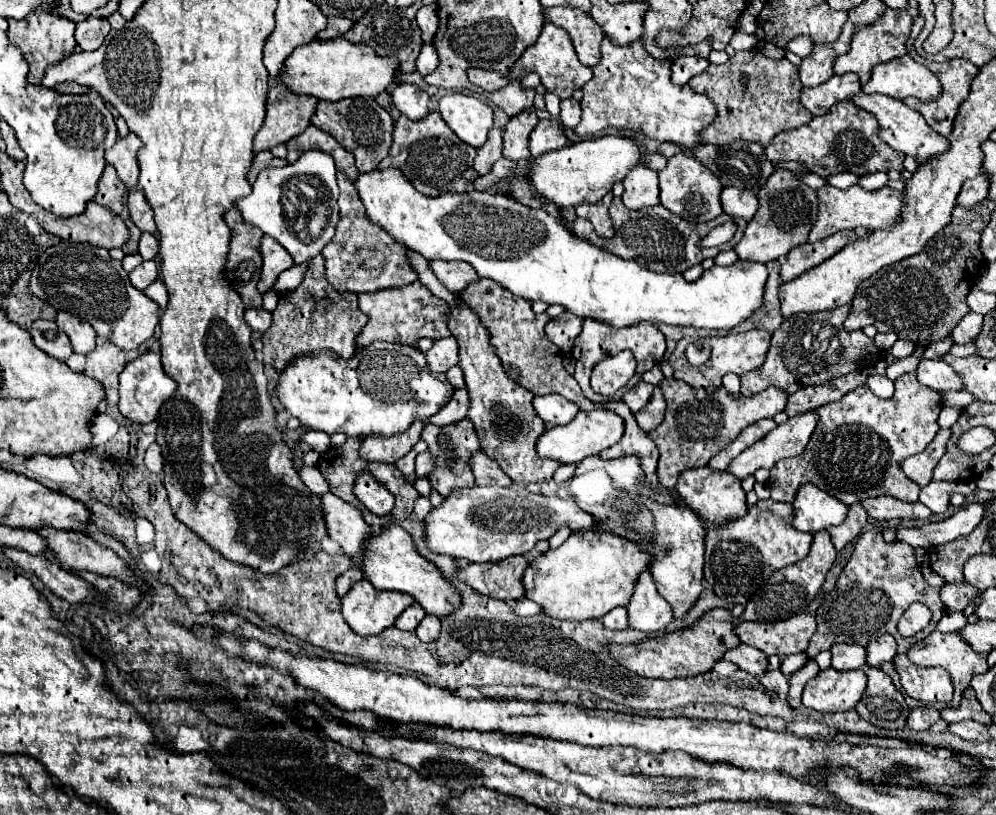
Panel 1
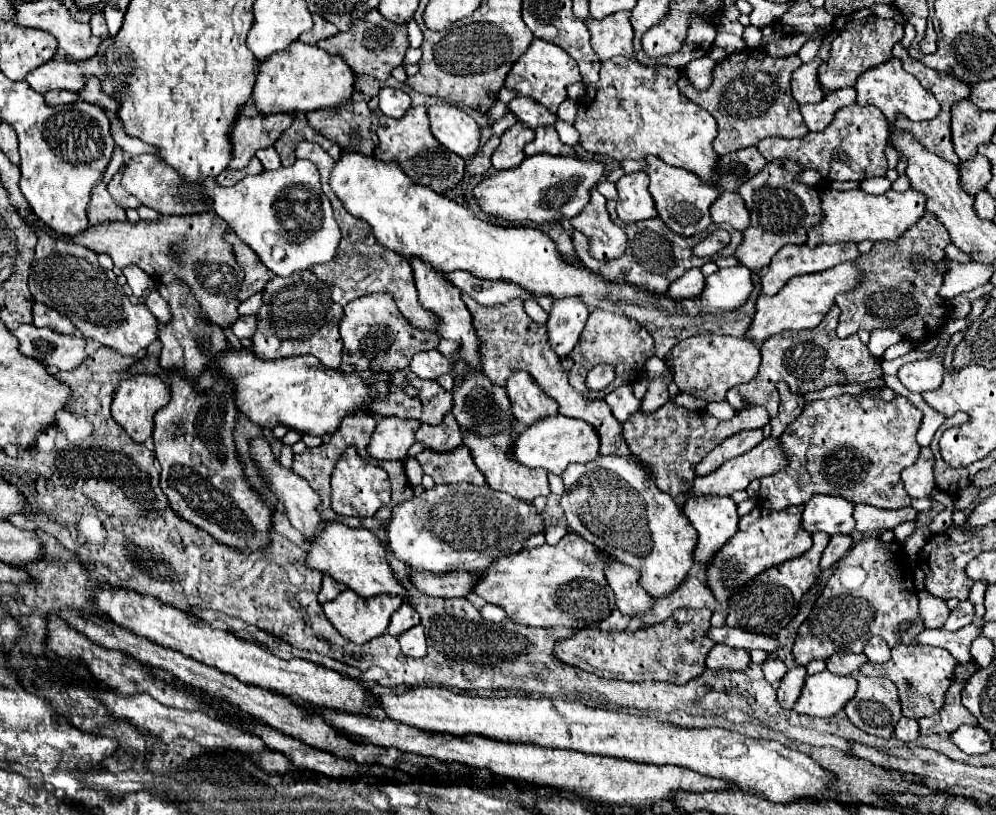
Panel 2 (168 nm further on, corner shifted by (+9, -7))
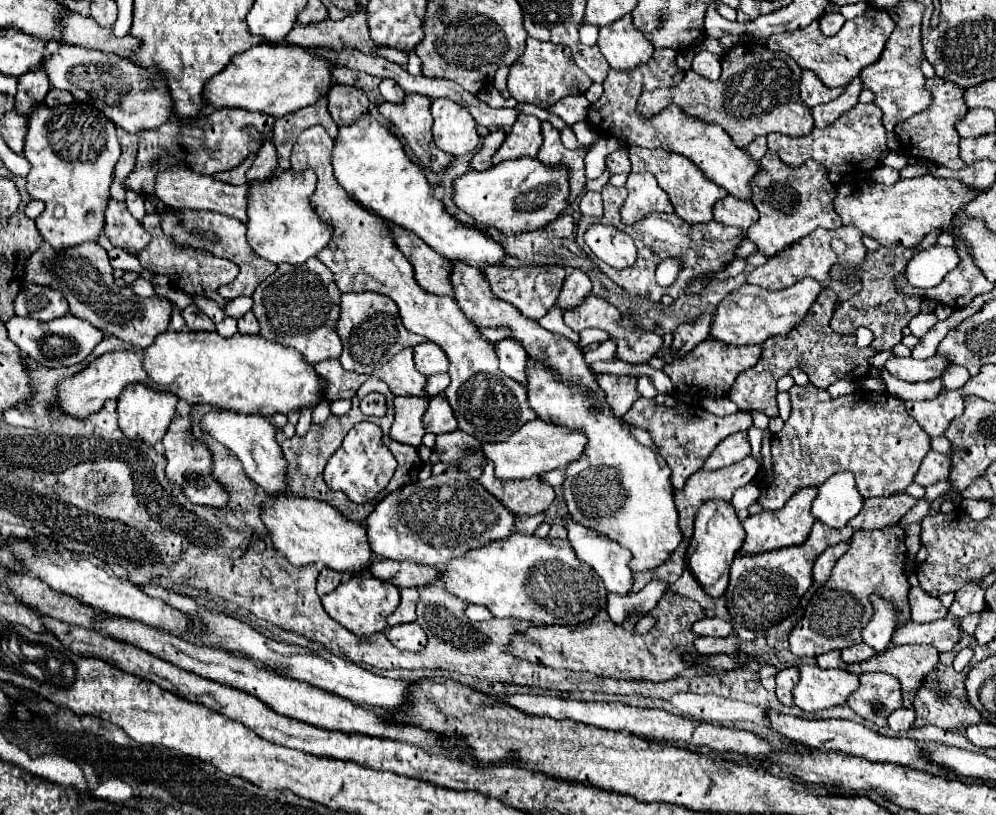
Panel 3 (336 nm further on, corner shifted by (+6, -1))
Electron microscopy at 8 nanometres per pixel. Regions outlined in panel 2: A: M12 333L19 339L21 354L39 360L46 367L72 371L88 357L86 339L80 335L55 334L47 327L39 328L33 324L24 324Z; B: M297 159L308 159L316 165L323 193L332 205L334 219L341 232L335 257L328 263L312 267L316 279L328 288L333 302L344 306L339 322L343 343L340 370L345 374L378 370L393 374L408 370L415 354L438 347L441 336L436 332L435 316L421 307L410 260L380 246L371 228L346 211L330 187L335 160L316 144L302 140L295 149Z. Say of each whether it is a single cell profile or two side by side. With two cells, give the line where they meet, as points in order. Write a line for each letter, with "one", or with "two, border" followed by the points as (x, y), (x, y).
A: one
B: two, border (343, 305), (364, 294), (387, 293), (394, 300), (398, 310), (413, 325), (435, 332)

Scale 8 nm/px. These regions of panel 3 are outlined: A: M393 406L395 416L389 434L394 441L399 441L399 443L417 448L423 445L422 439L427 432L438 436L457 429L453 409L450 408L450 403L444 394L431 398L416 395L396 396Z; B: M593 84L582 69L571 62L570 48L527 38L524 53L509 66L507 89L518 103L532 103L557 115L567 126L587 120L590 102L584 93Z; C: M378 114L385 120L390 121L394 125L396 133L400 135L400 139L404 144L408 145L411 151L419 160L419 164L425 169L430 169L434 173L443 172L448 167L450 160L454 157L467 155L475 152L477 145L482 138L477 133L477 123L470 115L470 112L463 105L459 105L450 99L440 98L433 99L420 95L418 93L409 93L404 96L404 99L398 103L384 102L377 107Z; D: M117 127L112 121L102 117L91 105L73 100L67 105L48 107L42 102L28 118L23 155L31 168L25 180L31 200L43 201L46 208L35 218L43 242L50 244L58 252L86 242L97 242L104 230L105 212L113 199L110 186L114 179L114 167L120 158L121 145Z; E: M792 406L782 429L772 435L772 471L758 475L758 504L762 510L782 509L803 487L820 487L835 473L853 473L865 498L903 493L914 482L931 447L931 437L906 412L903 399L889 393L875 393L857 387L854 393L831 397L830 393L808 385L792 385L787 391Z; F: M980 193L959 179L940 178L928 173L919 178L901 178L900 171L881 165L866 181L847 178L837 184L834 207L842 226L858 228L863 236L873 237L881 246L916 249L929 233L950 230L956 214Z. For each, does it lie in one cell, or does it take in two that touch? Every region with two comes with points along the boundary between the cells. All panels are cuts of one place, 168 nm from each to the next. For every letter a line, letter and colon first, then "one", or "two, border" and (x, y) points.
A: two, border (430, 398), (422, 416), (422, 426), (427, 431)
B: two, border (583, 94), (569, 94), (554, 102), (548, 109)
C: two, border (431, 100), (432, 140), (439, 148), (453, 157)
D: one
E: one
F: two, border (870, 178), (887, 185), (891, 185), (901, 178)

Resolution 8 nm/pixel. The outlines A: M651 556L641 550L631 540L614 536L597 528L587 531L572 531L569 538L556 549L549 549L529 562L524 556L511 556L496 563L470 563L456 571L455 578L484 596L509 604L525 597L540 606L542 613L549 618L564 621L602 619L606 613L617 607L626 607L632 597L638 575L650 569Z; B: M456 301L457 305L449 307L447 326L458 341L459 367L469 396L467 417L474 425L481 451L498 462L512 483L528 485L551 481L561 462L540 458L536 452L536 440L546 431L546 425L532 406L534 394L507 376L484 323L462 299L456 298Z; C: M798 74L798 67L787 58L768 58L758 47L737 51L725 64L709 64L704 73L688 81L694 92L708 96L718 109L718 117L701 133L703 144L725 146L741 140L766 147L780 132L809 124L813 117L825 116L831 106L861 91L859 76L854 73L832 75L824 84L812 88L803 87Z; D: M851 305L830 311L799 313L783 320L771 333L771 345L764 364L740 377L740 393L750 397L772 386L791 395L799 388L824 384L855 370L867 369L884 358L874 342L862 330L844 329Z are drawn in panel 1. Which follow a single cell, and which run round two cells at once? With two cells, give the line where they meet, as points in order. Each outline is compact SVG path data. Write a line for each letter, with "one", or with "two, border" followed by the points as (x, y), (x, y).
A: two, border (529, 562), (523, 570), (520, 580), (525, 596)
B: one
C: two, border (803, 87), (799, 100), (813, 116)
D: one

